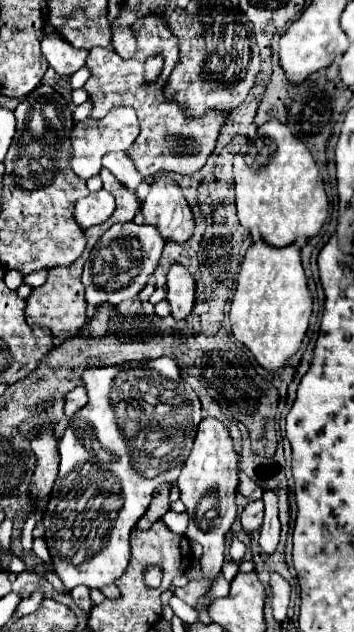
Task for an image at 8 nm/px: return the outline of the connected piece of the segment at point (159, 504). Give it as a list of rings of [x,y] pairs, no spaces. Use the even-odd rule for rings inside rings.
[[[154,489],[154,495],[152,495],[152,503],[148,507],[148,511],[144,513],[144,517],[138,521],[138,529],[150,529],[154,521],[162,519],[162,515],[168,511],[168,493],[162,493],[162,491],[156,491]]]

